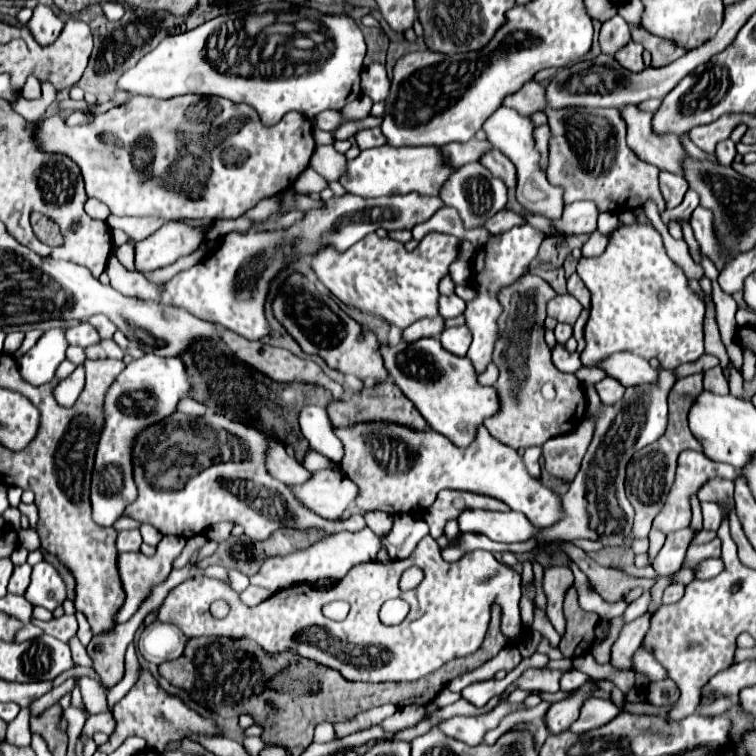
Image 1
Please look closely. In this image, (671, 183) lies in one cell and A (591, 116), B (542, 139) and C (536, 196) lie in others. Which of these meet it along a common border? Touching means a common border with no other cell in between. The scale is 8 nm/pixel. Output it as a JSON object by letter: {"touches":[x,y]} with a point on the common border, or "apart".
{"A":{"touches":[660,190]},"B":"apart","C":"apart"}

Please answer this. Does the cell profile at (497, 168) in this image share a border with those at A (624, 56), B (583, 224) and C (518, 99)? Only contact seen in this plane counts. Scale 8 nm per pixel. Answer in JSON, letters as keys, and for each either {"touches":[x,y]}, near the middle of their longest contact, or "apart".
{"A":"apart","B":"apart","C":"apart"}

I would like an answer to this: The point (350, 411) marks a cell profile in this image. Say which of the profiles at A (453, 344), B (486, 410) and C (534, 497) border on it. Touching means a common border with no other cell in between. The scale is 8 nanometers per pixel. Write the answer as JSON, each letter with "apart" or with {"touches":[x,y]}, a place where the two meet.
{"A":"apart","B":{"touches":[408,399]},"C":{"touches":[381,421]}}

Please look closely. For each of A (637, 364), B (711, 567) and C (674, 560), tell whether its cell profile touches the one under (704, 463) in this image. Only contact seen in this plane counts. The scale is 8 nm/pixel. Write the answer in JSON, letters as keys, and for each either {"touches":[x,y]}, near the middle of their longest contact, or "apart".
{"A":"apart","B":"apart","C":{"touches":[676,530]}}

